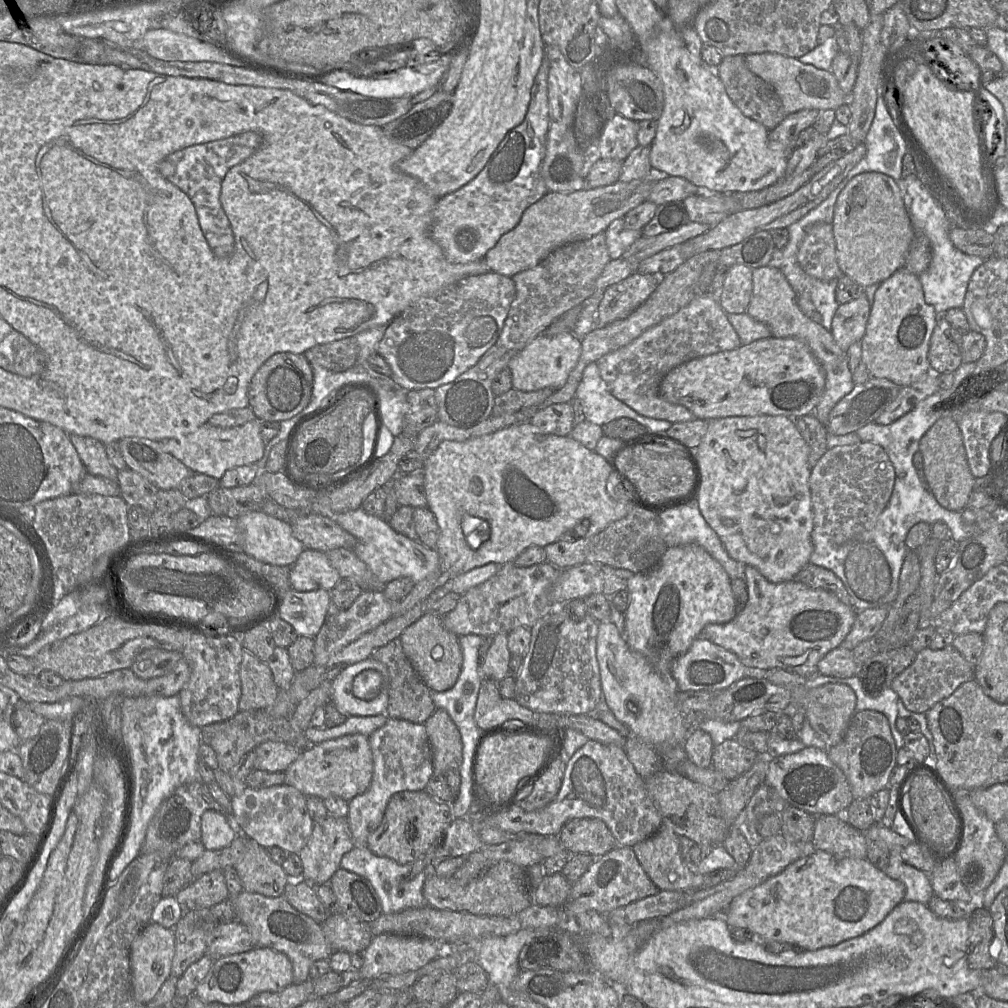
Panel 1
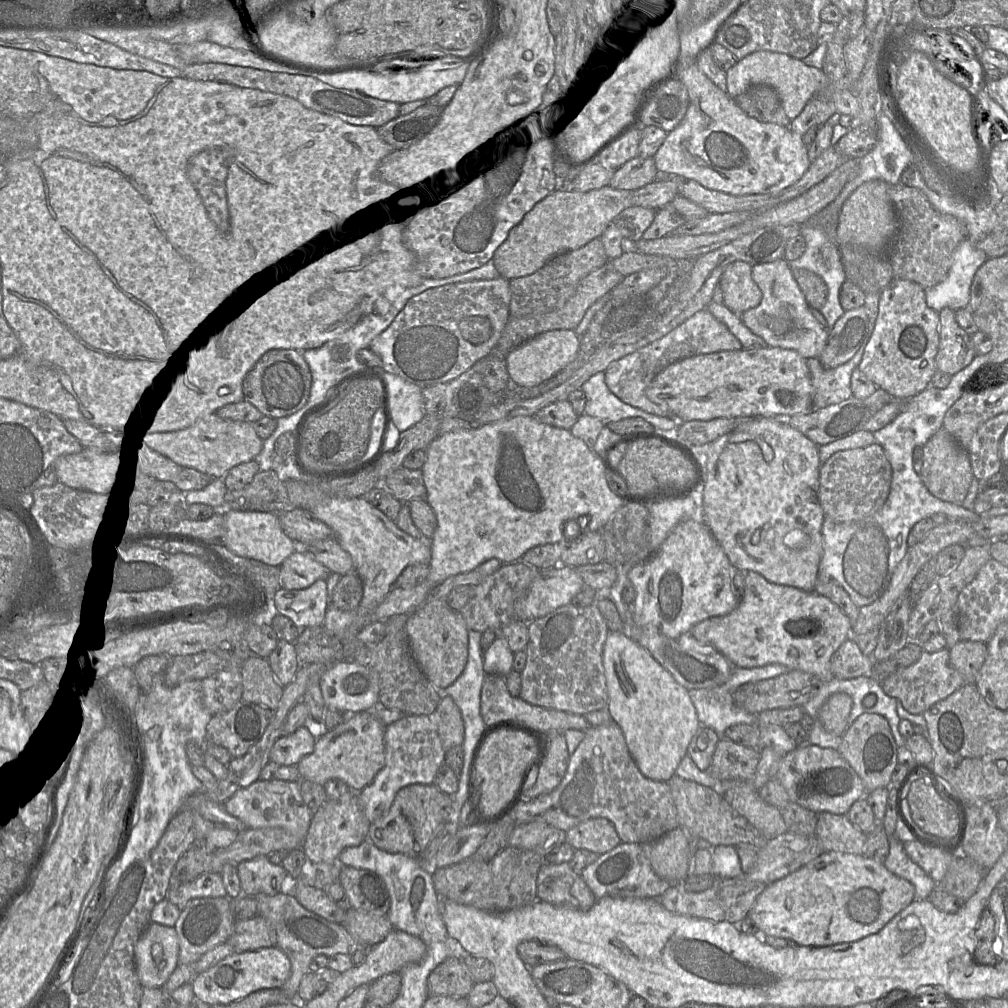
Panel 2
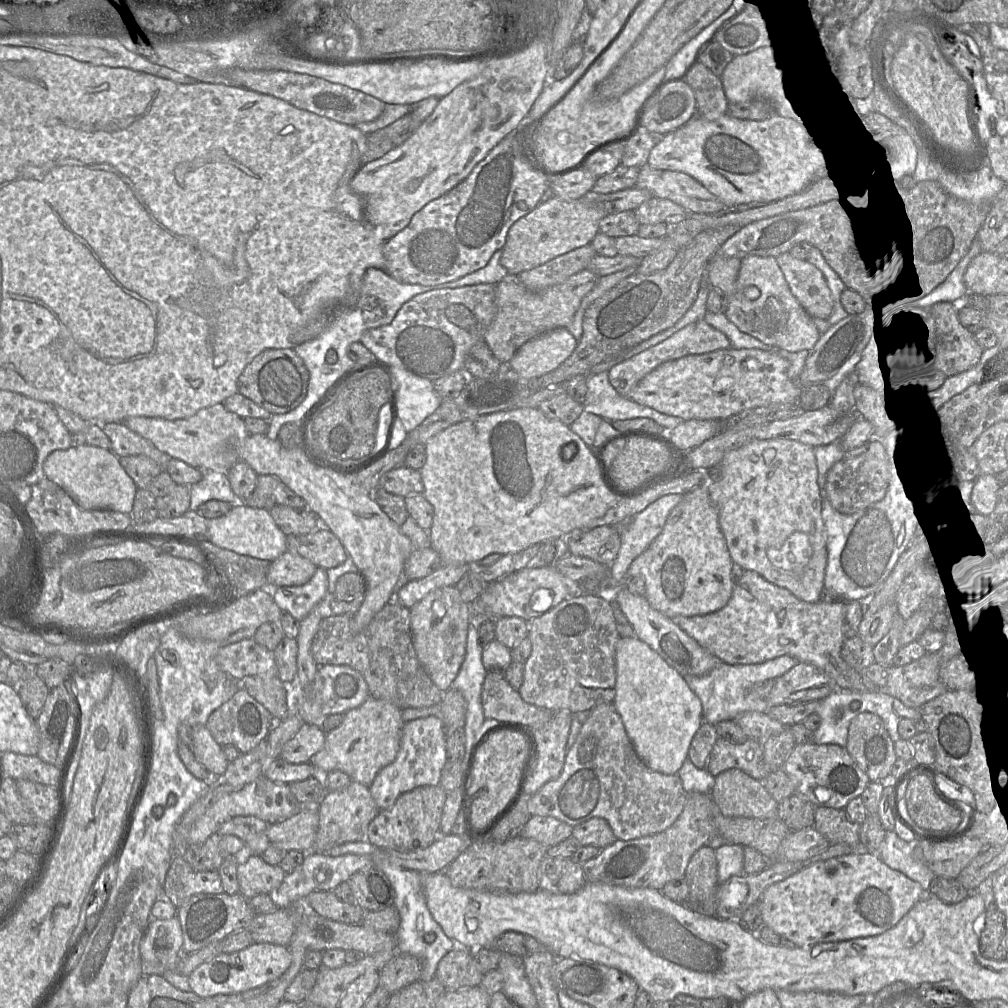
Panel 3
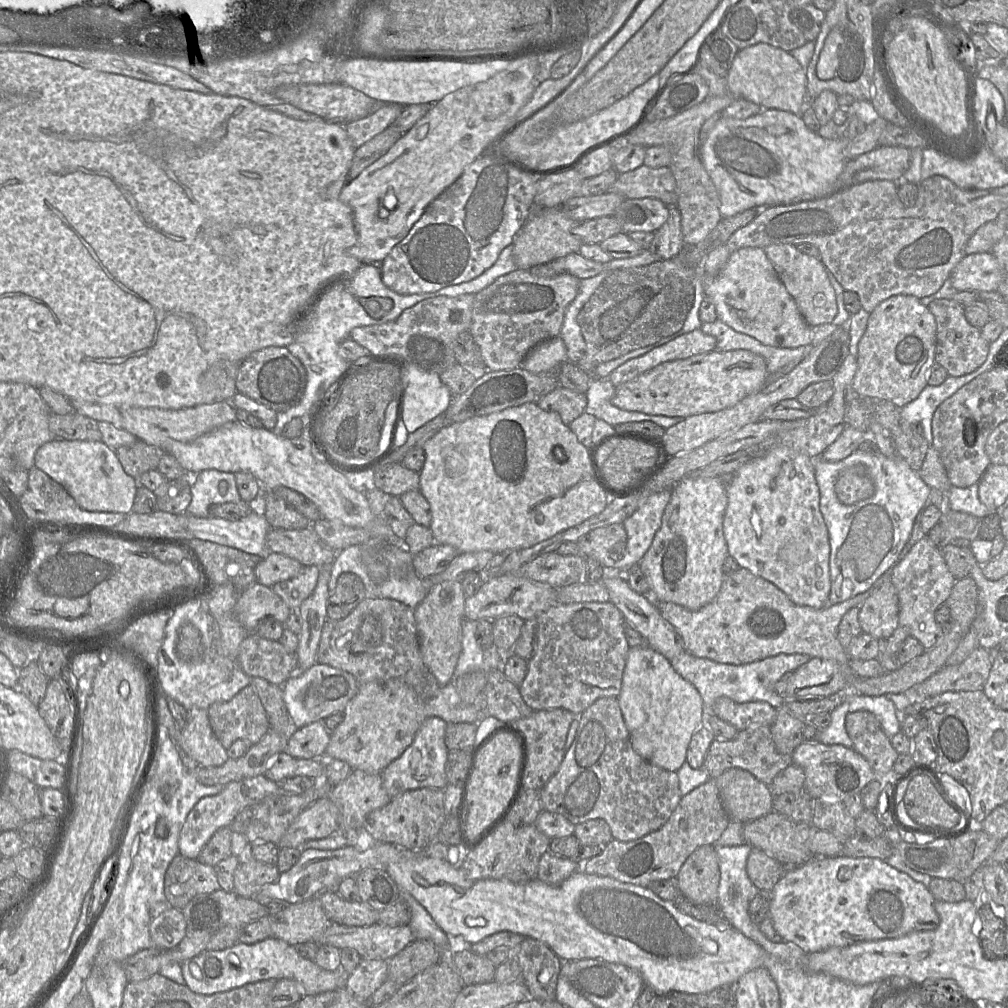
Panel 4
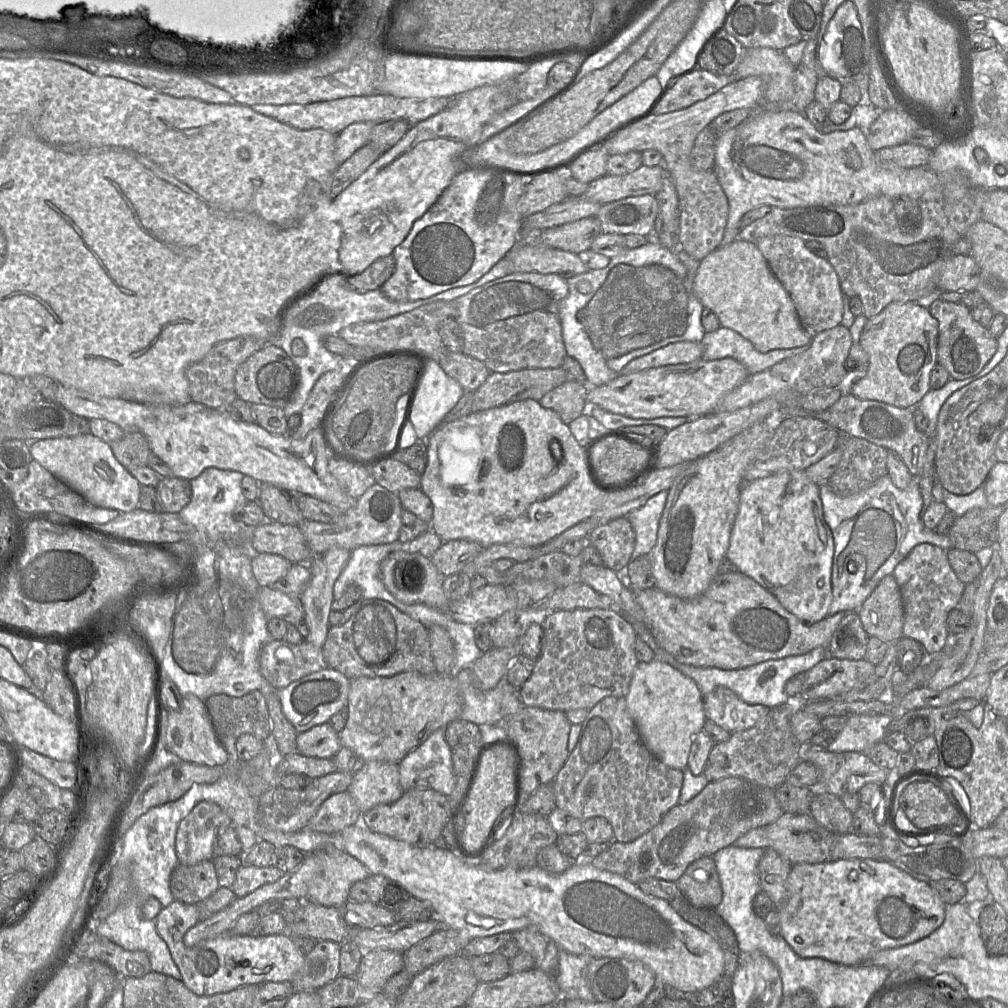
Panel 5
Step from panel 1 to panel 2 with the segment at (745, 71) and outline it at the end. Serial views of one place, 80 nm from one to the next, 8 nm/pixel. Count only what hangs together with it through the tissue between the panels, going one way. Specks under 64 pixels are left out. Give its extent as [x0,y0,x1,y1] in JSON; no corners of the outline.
[733,86,791,128]

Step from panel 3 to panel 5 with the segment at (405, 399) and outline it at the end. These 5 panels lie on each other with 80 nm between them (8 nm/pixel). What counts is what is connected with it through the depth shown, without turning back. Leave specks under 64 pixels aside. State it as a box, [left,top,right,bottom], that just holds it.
[407,359,465,440]

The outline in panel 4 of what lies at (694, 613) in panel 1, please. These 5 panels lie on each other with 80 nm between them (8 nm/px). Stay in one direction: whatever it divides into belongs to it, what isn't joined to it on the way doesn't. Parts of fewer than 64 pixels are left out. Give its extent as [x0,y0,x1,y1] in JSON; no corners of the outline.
[638,476,729,611]

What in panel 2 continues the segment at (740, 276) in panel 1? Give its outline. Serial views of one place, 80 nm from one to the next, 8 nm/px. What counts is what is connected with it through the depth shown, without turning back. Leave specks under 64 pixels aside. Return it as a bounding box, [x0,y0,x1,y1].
[719,261,762,314]

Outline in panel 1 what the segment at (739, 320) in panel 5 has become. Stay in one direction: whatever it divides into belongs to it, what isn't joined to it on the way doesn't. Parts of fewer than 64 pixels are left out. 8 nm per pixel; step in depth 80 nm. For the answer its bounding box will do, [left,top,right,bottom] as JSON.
[747,265,846,365]

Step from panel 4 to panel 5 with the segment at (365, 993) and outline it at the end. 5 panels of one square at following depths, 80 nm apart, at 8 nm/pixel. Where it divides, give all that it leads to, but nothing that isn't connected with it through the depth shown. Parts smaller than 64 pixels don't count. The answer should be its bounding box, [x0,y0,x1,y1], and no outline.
[352,949,403,991]

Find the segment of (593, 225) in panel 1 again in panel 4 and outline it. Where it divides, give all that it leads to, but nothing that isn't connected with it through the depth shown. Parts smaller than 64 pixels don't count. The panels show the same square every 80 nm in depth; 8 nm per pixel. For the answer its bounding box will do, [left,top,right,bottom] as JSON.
[511,207,582,270]

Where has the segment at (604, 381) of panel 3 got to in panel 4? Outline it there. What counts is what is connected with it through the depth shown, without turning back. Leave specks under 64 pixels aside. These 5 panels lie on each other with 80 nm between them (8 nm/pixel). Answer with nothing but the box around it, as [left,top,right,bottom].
[585,377,685,430]

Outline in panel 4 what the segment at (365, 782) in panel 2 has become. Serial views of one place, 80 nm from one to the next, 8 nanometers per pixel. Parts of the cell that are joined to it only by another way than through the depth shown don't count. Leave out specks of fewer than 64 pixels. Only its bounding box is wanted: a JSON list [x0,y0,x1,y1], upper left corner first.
[324,679,426,774]

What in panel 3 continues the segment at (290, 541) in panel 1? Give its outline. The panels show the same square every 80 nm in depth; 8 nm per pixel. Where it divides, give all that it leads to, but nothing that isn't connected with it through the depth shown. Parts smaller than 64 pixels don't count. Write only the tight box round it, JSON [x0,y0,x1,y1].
[205,503,287,562]

